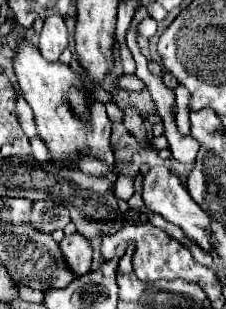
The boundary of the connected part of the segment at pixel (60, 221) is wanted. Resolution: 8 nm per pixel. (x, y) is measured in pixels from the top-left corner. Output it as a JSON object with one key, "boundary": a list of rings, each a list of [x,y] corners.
{"boundary":[[[39,200],[39,202],[35,202],[35,204],[31,206],[29,220],[27,220],[25,224],[33,226],[33,228],[39,230],[39,232],[51,234],[53,230],[65,228],[69,222],[71,222],[71,218],[69,218],[67,208],[63,208],[63,206],[59,206],[59,204],[51,204],[51,202]]]}

